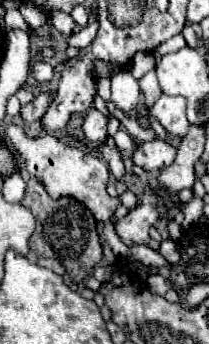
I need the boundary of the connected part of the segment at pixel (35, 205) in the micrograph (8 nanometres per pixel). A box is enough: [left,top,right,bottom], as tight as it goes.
[20,179,102,283]

